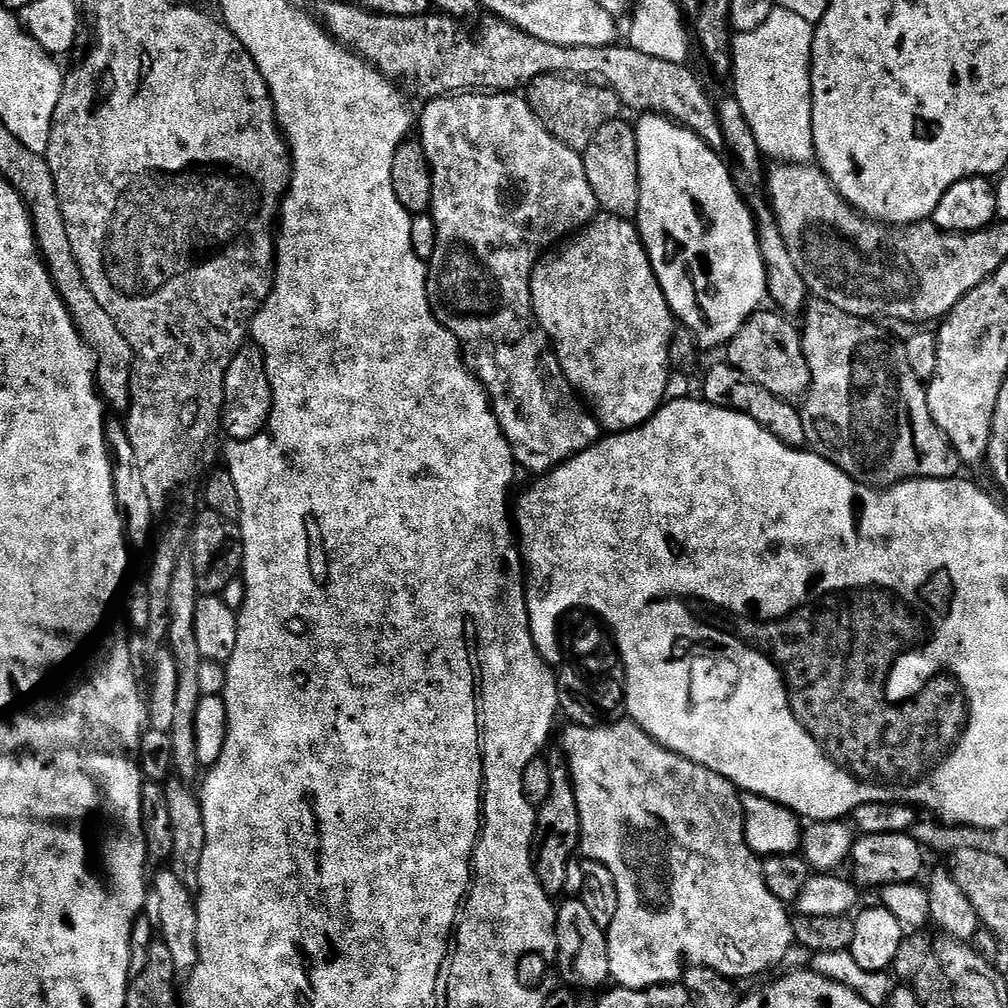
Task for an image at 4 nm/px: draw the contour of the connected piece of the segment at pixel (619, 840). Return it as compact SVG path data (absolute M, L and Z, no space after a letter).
M617 722L614 724L603 724L597 728L587 728L581 724L569 723L568 729L564 732L560 744L564 747L564 756L566 767L570 775L572 775L572 785L574 786L574 798L578 802L578 818L580 819L580 846L579 855L584 860L593 860L594 862L602 862L602 866L606 866L606 870L610 870L610 874L614 874L614 886L618 886L618 914L614 914L614 922L610 922L610 926L606 929L608 933L608 949L610 950L610 977L621 988L658 988L661 984L675 984L683 977L684 969L689 968L709 968L715 972L721 972L723 976L729 978L737 978L736 976L756 976L759 972L764 972L767 968L772 968L775 964L780 964L784 960L784 955L791 948L794 948L792 939L792 922L793 917L788 916L789 909L778 898L774 898L774 894L770 894L770 886L766 886L766 882L762 878L762 863L758 859L755 852L750 850L750 846L744 837L744 811L740 805L741 793L735 784L731 784L726 778L722 778L714 770L710 770L701 764L690 762L686 758L682 758L678 754L674 754L668 748L664 748L653 740L651 736L647 736L642 729L631 722Z

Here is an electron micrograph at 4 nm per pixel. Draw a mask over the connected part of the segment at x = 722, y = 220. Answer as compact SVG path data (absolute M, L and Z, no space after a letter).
M644 114L637 120L640 121L635 121L634 127L640 175L638 227L640 240L658 278L658 288L672 307L673 317L693 333L701 349L723 349L768 296L768 279L754 213L736 187L727 163L702 138L667 116Z

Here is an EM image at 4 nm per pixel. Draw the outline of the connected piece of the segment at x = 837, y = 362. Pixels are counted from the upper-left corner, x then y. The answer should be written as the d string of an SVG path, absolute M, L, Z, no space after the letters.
M809 299L802 319L810 384L799 410L802 426L806 426L807 447L869 488L892 488L904 480L957 479L962 471L960 459L930 414L925 381L910 370L903 343L871 319L846 314L828 300Z

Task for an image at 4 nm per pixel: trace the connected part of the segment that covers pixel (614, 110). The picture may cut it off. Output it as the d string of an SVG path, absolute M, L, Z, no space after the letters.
M566 76L534 78L526 86L526 99L536 117L544 123L545 130L554 134L558 142L581 154L590 146L594 134L598 134L598 130L602 130L606 122L617 119L622 112L619 96L609 88Z

